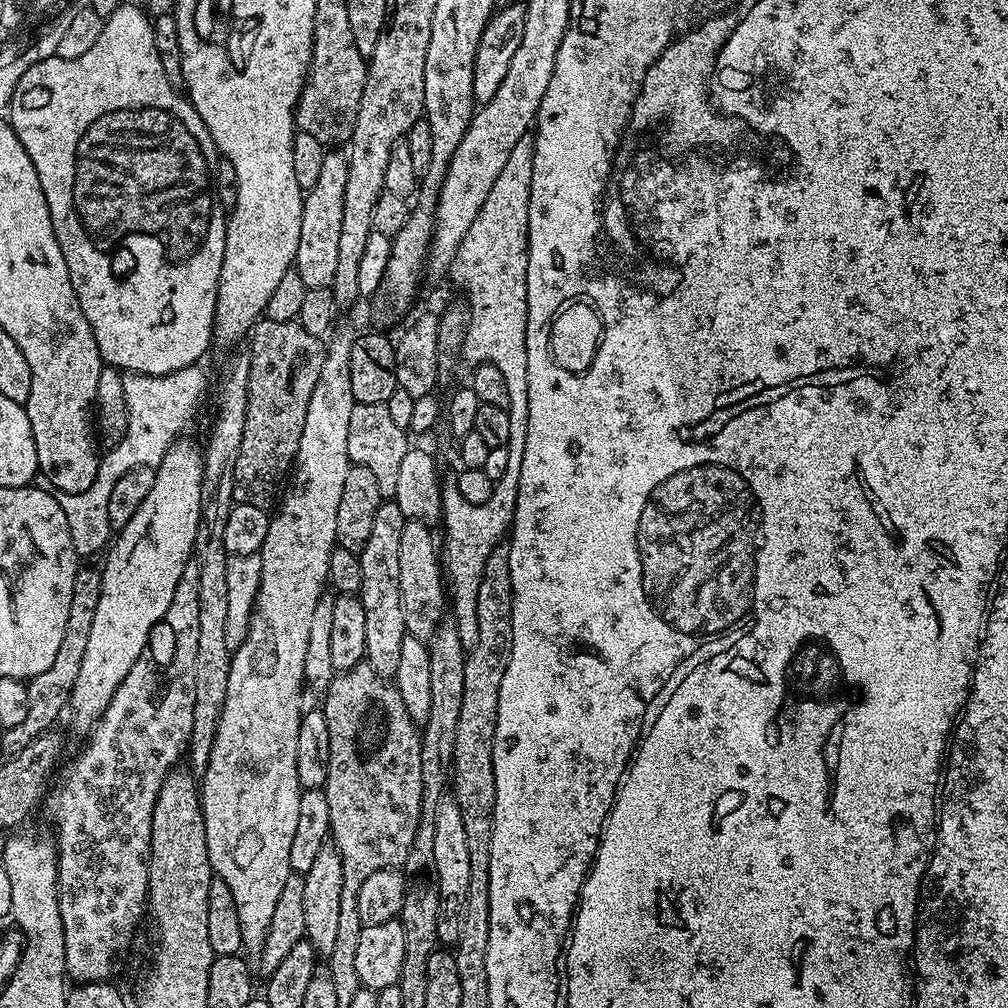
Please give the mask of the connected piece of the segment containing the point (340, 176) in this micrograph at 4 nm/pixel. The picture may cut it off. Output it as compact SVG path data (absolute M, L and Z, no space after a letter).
M325 151L322 171L314 187L307 189L302 206L302 234L298 234L298 250L294 270L309 288L331 288L338 267L338 241L342 234L342 208L346 198L348 158L343 151Z

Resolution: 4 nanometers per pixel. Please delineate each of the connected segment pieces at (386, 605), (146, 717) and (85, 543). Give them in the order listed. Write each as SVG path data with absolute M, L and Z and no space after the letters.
M395 499L380 503L370 529L370 538L359 552L362 566L362 586L359 598L366 610L366 662L379 676L395 677L400 659L402 638L406 634L406 618L402 614L402 590L398 586L398 542L402 542L405 518Z
M190 562L182 570L182 578L178 578L178 586L174 590L174 598L168 607L166 625L172 631L176 639L176 649L172 657L165 664L159 664L156 660L142 658L130 666L130 674L122 678L122 686L114 690L114 698L110 698L110 706L106 706L106 712L94 725L91 732L87 733L84 749L76 756L76 761L64 772L60 785L52 792L52 805L48 812L52 815L52 824L56 827L54 843L56 845L56 865L58 866L58 910L62 914L62 930L64 931L64 970L69 981L76 984L94 984L108 982L113 979L112 971L116 968L116 959L120 952L128 946L128 939L140 920L140 915L145 915L148 902L148 855L150 854L150 830L152 829L152 815L154 814L154 802L158 798L158 790L162 790L162 782L181 763L188 747L188 738L192 734L194 726L194 661L198 655L198 566Z
M191 364L182 370L174 370L161 376L126 372L122 375L122 387L126 394L128 411L126 438L122 438L118 446L107 449L101 455L98 474L90 482L90 490L70 492L59 497L62 510L66 514L66 526L70 526L70 542L74 542L74 550L80 558L92 556L95 552L103 553L113 535L114 530L106 514L106 502L110 502L114 482L118 482L118 478L122 478L126 470L134 470L143 464L155 466L162 462L172 445L181 439L180 431L191 422L204 391L207 388L209 391L210 380L208 384L207 374L200 366Z

